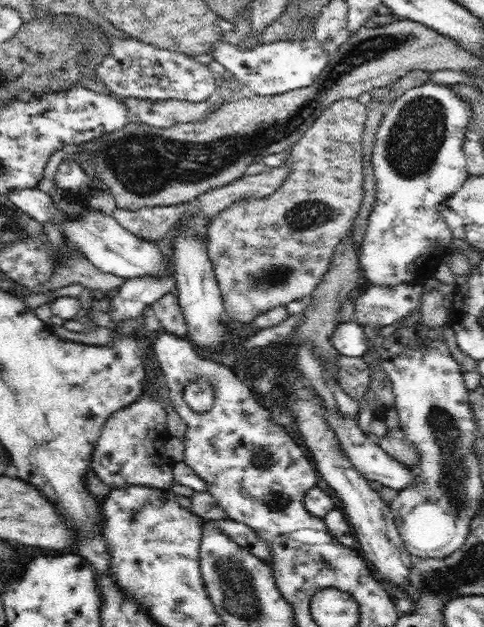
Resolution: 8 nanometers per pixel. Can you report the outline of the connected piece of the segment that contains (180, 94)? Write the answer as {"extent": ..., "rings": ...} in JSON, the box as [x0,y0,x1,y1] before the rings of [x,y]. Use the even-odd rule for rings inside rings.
{"extent":[97,34,216,103],"rings":[[[107,34],[111,47],[109,54],[97,67],[97,78],[107,86],[111,93],[121,96],[121,98],[138,98],[149,100],[173,99],[192,103],[202,103],[216,91],[215,75],[207,66],[197,63],[193,56],[187,56],[177,51],[159,49],[150,43],[139,41],[135,38],[117,38]]]}

